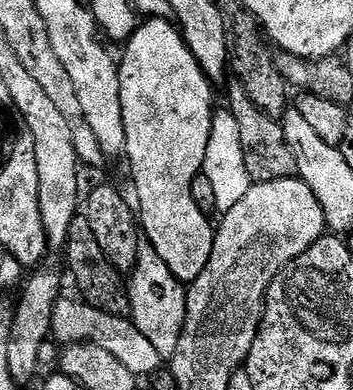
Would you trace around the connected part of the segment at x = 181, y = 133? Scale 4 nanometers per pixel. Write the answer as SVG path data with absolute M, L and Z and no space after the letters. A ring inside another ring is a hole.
M143 19L139 23L138 28L131 34L129 40L125 41L126 48L120 55L120 63L118 73L120 74L120 110L124 110L124 138L126 139L125 159L130 159L130 172L134 175L134 192L138 195L136 201L137 211L140 213L140 228L148 239L149 247L153 248L156 254L160 254L160 258L168 266L168 270L174 277L183 282L189 282L200 278L200 273L204 270L204 266L208 266L208 258L212 258L212 246L214 245L215 225L210 225L211 217L200 210L200 206L196 206L196 201L192 198L192 182L201 173L204 166L204 158L208 154L208 138L212 134L212 122L216 105L214 105L214 92L212 83L204 74L204 70L197 64L196 58L192 56L191 50L185 44L181 32L169 19Z

